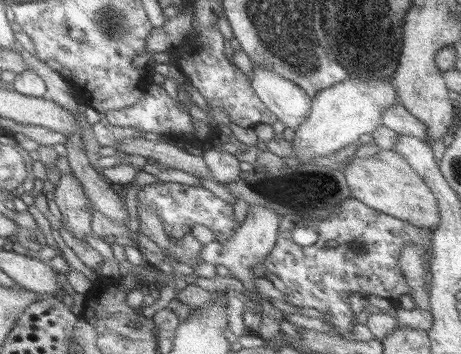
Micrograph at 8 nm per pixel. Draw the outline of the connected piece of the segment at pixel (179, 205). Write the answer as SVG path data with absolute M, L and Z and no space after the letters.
M173 182L149 184L136 193L135 201L140 206L153 208L157 213L163 232L172 239L188 234L192 226L205 226L215 234L215 241L225 242L235 227L231 205L223 202L203 187L186 186Z

